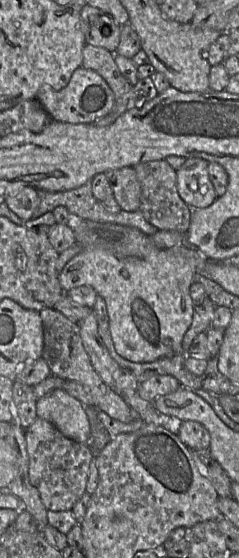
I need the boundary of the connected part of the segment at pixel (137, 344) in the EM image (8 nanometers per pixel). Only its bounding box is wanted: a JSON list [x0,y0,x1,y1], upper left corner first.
[59,216,196,362]

